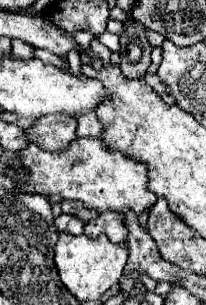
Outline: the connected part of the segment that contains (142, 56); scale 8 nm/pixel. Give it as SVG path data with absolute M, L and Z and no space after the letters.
M130 20L120 36L120 70L126 78L142 78L150 66L152 46L146 40L146 28Z

